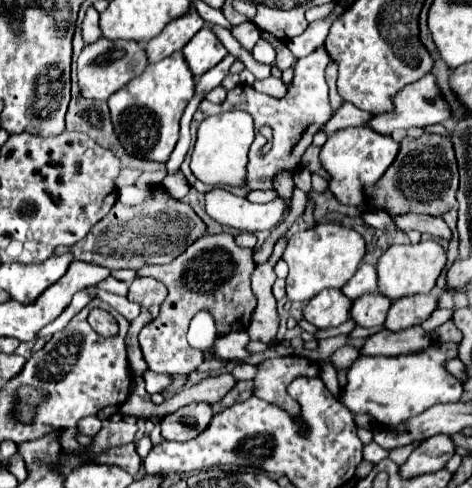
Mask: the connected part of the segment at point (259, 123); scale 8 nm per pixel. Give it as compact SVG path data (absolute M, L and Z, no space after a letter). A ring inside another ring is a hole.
M318 47L312 55L308 55L304 59L298 59L294 63L294 83L288 89L286 97L280 101L254 91L250 85L238 85L234 89L234 93L232 91L228 93L226 99L230 103L242 105L254 117L254 125L256 125L256 139L250 147L250 183L244 189L230 189L234 195L246 197L254 189L262 189L262 191L272 189L274 177L280 171L288 171L288 173L298 171L304 149L312 143L312 137L320 129L324 129L326 121L332 117L332 107L328 103L328 85L324 81L324 69L328 63L330 63L330 55L324 51L324 47ZM264 125L268 125L272 129L272 139L270 139L272 149L266 155L260 153L262 147L266 145L266 137L260 133L260 127L264 127ZM298 143L300 143L300 155L296 151Z

